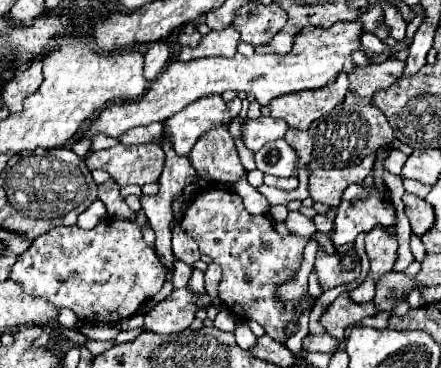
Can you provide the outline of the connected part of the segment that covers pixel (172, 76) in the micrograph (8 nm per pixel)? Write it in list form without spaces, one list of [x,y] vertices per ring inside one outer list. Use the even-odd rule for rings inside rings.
[[[336,22],[332,28],[322,30],[322,28],[304,28],[296,36],[292,52],[280,56],[280,54],[254,54],[250,58],[236,54],[234,58],[198,58],[190,62],[172,62],[164,68],[164,72],[152,82],[148,92],[128,104],[110,104],[106,110],[100,112],[100,118],[90,126],[86,132],[88,138],[92,138],[96,132],[106,132],[112,138],[118,138],[122,132],[134,128],[134,126],[146,126],[150,122],[164,122],[168,116],[174,116],[188,104],[196,102],[198,98],[210,96],[210,94],[224,94],[226,90],[236,90],[236,92],[246,92],[254,94],[256,100],[262,106],[268,106],[270,100],[284,96],[284,94],[294,94],[302,90],[320,90],[324,86],[330,86],[336,82],[336,76],[340,72],[350,74],[352,70],[358,68],[358,64],[352,60],[352,52],[364,52],[370,64],[380,64],[386,62],[392,54],[404,50],[410,46],[412,40],[404,38],[398,42],[394,48],[384,50],[384,52],[370,52],[364,50],[360,44],[362,36],[362,24],[360,22]]]

